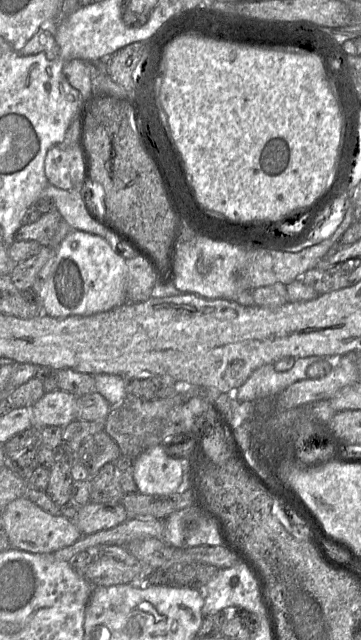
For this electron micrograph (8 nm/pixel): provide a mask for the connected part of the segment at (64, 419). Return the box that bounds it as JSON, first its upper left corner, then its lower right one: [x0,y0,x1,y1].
[31,389,77,429]

